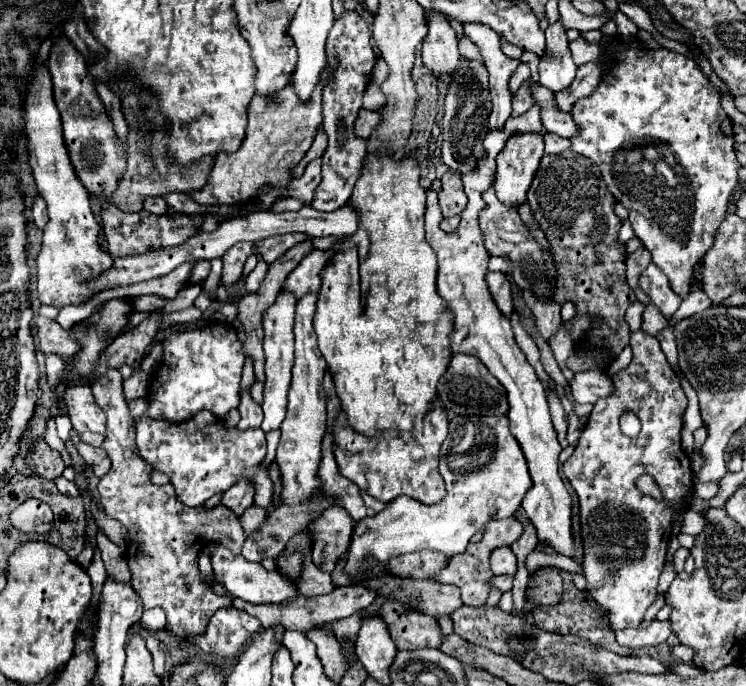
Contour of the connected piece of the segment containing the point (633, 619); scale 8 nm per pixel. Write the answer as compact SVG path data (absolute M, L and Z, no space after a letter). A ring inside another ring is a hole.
M638 330L630 336L630 346L634 354L632 362L628 364L628 368L620 370L612 378L616 386L614 394L608 398L600 398L594 404L594 410L590 412L588 422L582 428L574 454L562 464L564 476L570 480L580 506L580 534L584 548L582 572L586 578L586 586L588 592L604 588L606 602L602 608L606 608L608 612L612 630L636 628L642 624L644 612L658 596L658 576L666 562L666 550L672 538L672 524L678 514L676 504L686 504L686 500L694 496L694 472L690 468L690 458L686 456L680 444L682 416L688 406L688 400L680 388L678 376L668 364L660 348L660 342L654 336L648 336L642 330ZM626 410L632 410L642 422L642 432L636 438L626 438L620 432L618 418ZM640 474L654 476L664 494L660 502L636 490L634 482Z

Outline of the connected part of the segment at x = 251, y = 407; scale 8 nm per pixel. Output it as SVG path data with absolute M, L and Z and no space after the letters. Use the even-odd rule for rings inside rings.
M248 392L242 394L238 410L242 414L242 420L238 422L236 430L248 430L248 428L258 428L260 426L260 422L262 422L262 408L250 398Z

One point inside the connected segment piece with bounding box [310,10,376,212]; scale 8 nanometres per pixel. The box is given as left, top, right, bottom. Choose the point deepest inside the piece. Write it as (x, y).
(351, 57)

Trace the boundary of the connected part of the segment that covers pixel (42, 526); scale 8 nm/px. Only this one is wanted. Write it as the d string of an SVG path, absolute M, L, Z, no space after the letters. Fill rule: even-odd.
M26 500L20 504L14 514L10 514L10 522L20 532L36 532L44 534L48 532L48 518L44 518L44 506L34 506L36 500Z

